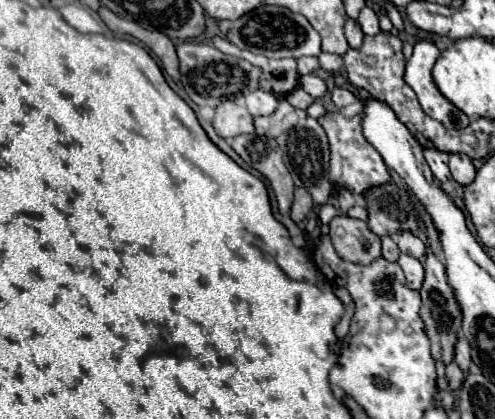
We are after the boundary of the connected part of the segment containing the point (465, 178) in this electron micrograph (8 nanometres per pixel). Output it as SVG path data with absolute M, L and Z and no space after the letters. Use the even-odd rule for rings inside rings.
M450 154L450 172L452 178L462 186L470 184L476 176L476 168L466 154Z

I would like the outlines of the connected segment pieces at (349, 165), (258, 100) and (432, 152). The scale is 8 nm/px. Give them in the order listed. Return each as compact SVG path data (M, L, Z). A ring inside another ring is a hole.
M338 108L328 110L324 116L318 118L322 128L326 130L328 144L330 144L330 184L334 188L346 188L352 194L366 194L370 188L378 188L392 180L388 166L384 164L382 156L376 148L364 138L362 134L362 116L346 118Z
M254 90L246 96L246 108L254 118L256 116L270 116L276 110L276 106L278 106L278 100L270 92Z
M436 148L424 150L424 158L432 170L432 174L440 180L440 182L448 182L450 180L450 172L448 172L448 154Z

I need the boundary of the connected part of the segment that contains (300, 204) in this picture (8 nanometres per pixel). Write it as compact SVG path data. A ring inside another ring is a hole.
M296 188L290 218L292 218L296 224L300 224L310 210L312 210L312 198L310 198L310 194L306 192L306 188Z

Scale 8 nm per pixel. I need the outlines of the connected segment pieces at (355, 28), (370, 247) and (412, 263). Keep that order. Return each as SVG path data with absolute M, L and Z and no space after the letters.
M346 20L346 24L344 24L344 32L346 32L346 40L348 40L350 48L360 48L360 46L362 46L364 32L360 30L360 26L358 26L356 20Z
M336 216L330 222L330 240L342 260L370 264L382 256L380 238L368 230L368 224L350 216Z
M400 254L398 264L402 266L402 270L404 270L404 274L406 274L406 284L408 284L408 288L420 290L420 286L422 286L422 282L424 282L424 268L422 268L420 260L416 260L416 258L408 256L408 254Z

